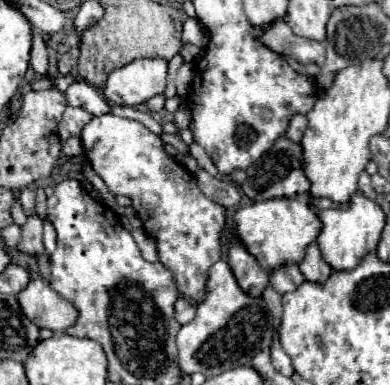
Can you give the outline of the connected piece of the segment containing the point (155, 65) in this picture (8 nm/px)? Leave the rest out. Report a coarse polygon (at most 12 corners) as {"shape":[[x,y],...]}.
{"shape":[[167,60],[109,74],[105,98],[139,106],[165,90]]}

